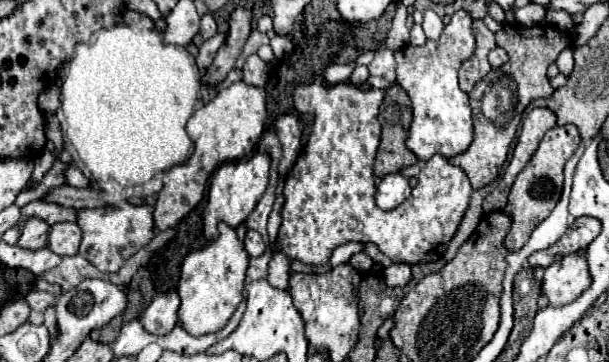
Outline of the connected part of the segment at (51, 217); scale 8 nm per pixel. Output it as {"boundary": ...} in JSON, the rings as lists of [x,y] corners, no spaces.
{"boundary":[[[34,202],[36,210],[30,210],[30,208],[32,208],[32,204],[22,208],[22,222],[28,220],[30,216],[38,216],[44,222],[48,222],[50,226],[56,222],[64,222],[64,220],[72,220],[72,222],[78,220],[78,210],[74,210],[74,208],[56,206],[56,204],[42,204],[42,202]]]}

